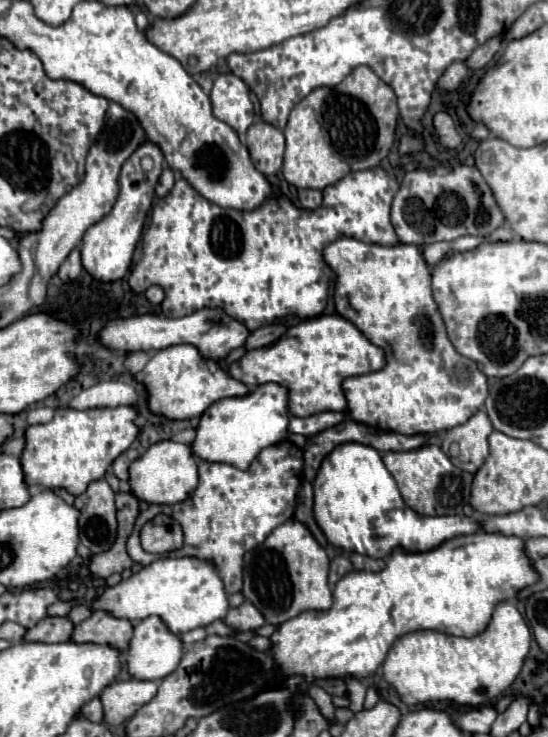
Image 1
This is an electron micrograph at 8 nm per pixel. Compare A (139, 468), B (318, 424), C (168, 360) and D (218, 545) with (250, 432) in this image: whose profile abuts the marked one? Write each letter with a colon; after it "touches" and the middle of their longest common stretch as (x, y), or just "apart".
A: touches (192, 452)
B: touches (287, 425)
C: touches (219, 399)
D: touches (236, 466)

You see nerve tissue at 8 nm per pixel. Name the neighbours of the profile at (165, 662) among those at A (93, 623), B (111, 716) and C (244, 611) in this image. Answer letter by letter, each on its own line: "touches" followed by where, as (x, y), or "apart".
A: touches (130, 638)
B: touches (144, 680)
C: apart

